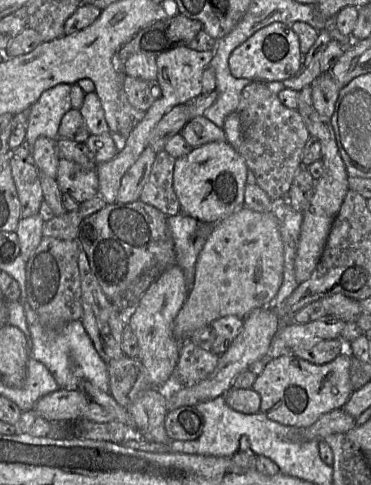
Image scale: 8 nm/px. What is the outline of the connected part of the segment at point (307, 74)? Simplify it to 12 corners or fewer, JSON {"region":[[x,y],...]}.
{"region":[[319,31],[302,67],[281,81],[300,91],[311,87],[322,74],[320,60],[328,42],[327,31]]}

